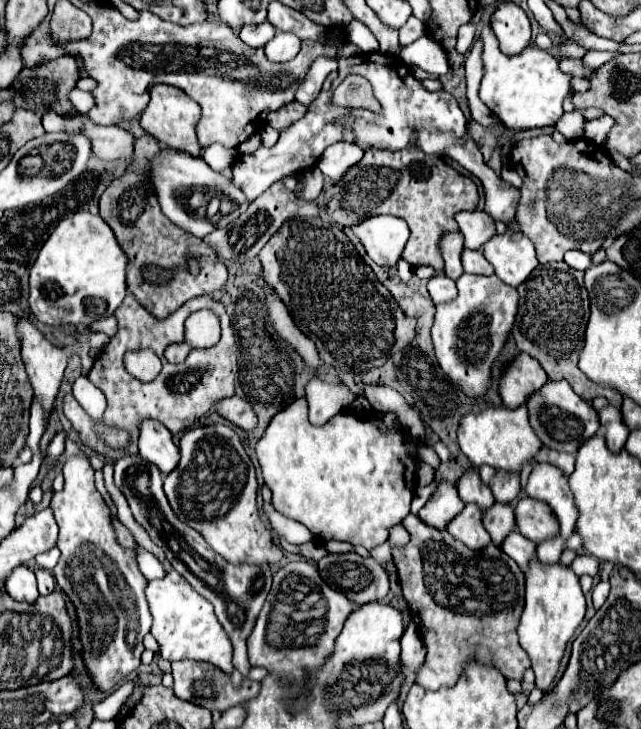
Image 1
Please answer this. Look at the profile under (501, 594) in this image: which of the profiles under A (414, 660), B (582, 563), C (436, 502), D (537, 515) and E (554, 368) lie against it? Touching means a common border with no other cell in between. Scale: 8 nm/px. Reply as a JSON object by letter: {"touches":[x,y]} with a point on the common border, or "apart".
{"A":{"touches":[421,641]},"B":"apart","C":{"touches":[429,524]},"D":"apart","E":"apart"}

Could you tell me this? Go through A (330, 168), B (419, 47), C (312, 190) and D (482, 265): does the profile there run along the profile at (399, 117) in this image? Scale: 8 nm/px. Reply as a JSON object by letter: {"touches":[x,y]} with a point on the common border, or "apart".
{"A":{"touches":[337,142]},"B":{"touches":[403,63]},"C":{"touches":[307,168]},"D":"apart"}

